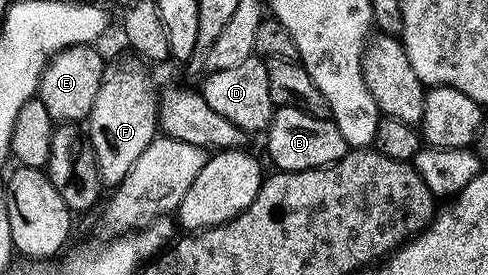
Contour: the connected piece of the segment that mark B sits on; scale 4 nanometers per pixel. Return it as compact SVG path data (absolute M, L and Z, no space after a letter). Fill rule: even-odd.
M278 107L274 110L273 119L264 132L265 147L269 150L269 159L279 171L306 171L319 169L339 161L346 151L350 150L343 133L332 121L332 118L320 119L294 107Z

